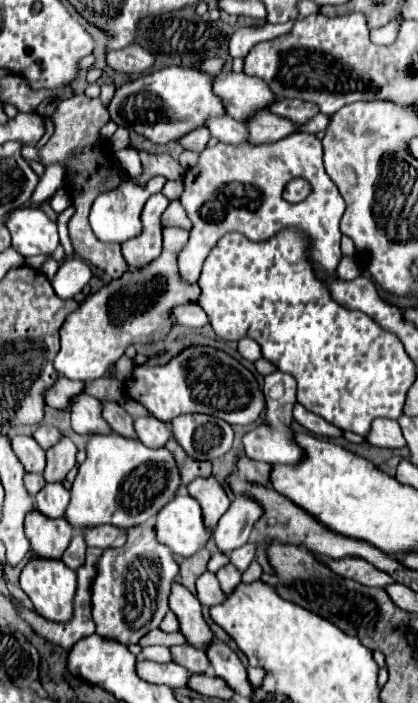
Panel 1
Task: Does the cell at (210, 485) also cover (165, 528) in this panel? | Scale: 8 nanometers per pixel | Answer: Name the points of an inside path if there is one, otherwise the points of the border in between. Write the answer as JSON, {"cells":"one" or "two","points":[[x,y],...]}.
{"cells":"two","points":[[186,490],[194,500],[198,501],[202,509],[204,526],[209,528],[209,531],[213,531]]}

